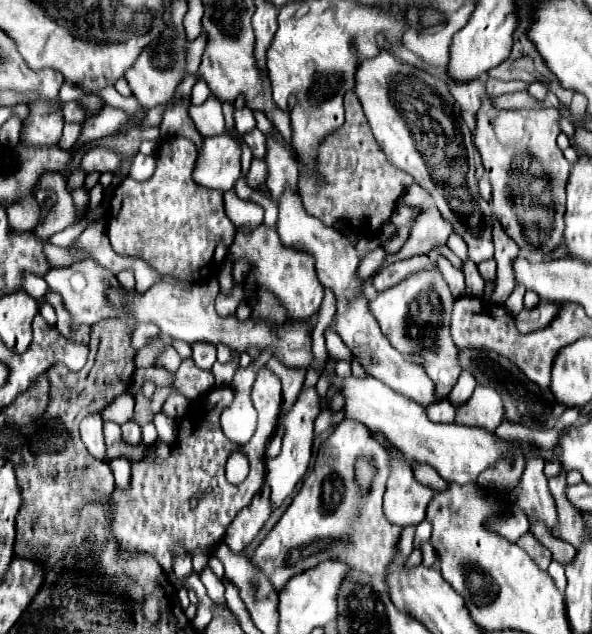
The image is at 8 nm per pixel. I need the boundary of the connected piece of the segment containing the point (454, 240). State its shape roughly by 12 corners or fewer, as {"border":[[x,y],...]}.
{"border":[[451,234],[447,246],[465,262],[467,246],[459,234]]}

